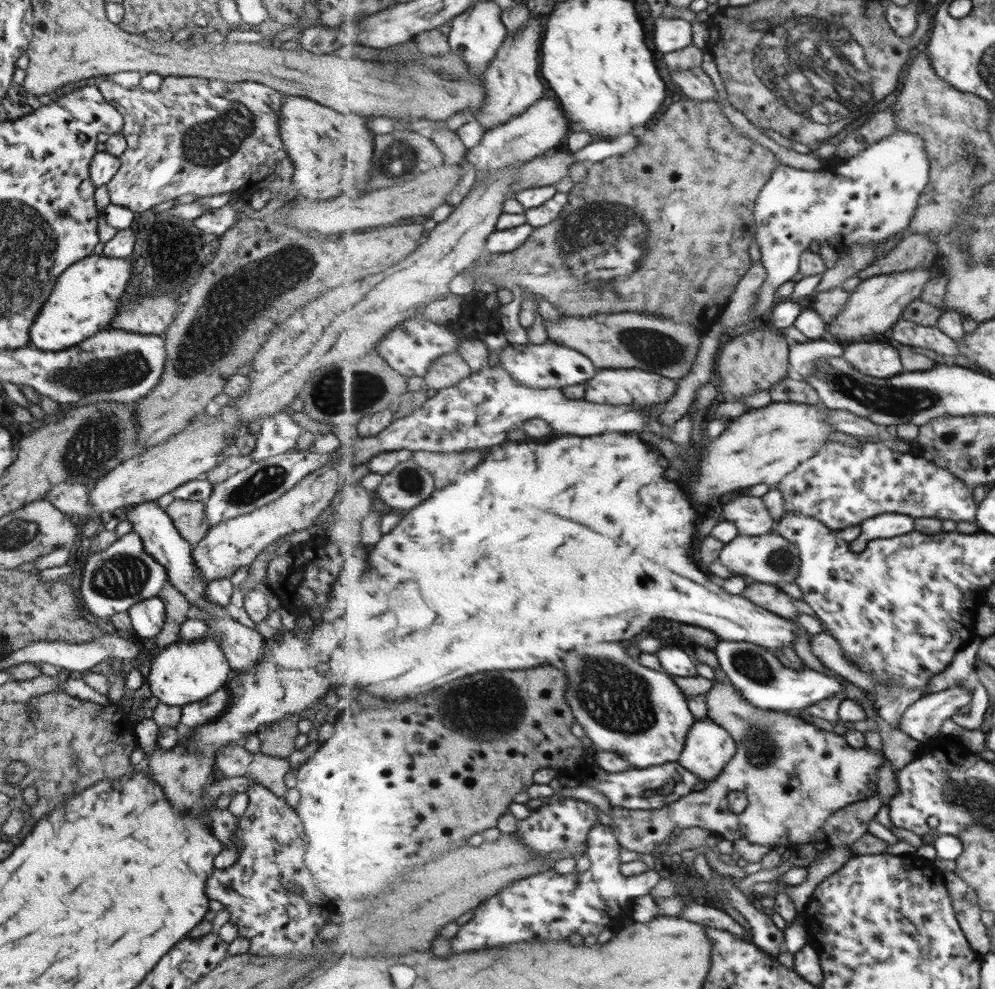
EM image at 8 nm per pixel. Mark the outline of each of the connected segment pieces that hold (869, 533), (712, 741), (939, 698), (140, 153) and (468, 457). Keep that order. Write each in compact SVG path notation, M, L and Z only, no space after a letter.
M882 514L864 520L862 536L853 544L855 551L863 551L872 540L878 538L895 538L915 531L915 517L906 514Z
M713 718L697 719L678 760L706 783L714 781L738 752L738 743Z
M972 685L970 690L955 686L937 692L937 694L928 694L927 696L921 697L906 710L900 728L921 742L930 743L939 736L939 730L941 730L941 726L943 726L947 720L951 720L963 706L971 704L971 698L973 698L972 689Z
M175 75L164 76L157 90L145 90L139 85L131 88L123 88L115 84L112 80L105 79L100 83L95 83L102 97L116 110L122 117L121 134L126 142L126 149L118 156L119 168L111 177L111 180L105 185L111 204L124 206L134 213L151 209L160 202L174 200L181 194L193 194L193 196L217 196L217 194L225 194L225 192L237 192L243 188L249 188L253 184L263 182L263 188L269 188L271 184L275 184L276 194L286 196L289 201L299 196L297 192L290 189L290 180L293 165L287 151L284 149L279 128L277 128L279 109L282 103L283 94L273 90L271 87L265 86L258 82L225 82L213 79L204 79L201 77L176 77Z
M481 449L466 450L466 453L431 453L418 451L413 453L413 460L426 468L435 479L437 488L445 485L446 481L452 481L458 473L473 470L481 464L481 458L486 453Z

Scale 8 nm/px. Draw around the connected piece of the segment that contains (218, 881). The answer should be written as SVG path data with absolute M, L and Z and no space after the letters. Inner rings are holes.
M251 783L246 788L244 794L249 797L249 804L247 804L247 808L245 808L242 817L239 817L237 829L235 829L235 833L233 833L233 840L236 840L238 845L236 847L229 847L232 849L231 852L234 859L233 865L225 870L216 870L213 868L211 875L209 875L208 879L205 881L204 893L208 899L219 901L225 906L225 909L229 912L228 922L234 924L237 928L237 937L245 938L245 940L249 941L249 953L257 956L271 955L273 957L285 957L288 960L292 960L292 955L289 954L289 952L309 950L311 942L315 942L315 940L319 939L316 932L320 926L327 926L328 928L326 928L326 930L330 930L335 918L339 916L339 906L337 906L339 903L333 903L331 901L323 902L323 900L328 900L327 896L319 892L319 890L315 890L316 886L309 886L309 876L311 876L311 874L303 865L303 853L306 849L307 837L304 834L303 825L301 825L298 814L289 808L284 799L276 798L267 788L261 786L259 783ZM289 884L294 884L295 888L301 890L302 893L296 894L287 891L287 886L289 886Z

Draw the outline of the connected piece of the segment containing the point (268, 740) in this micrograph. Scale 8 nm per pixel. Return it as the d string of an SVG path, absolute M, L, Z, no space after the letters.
M289 715L277 722L268 724L265 728L256 730L259 739L259 752L267 756L277 756L287 759L294 748L294 738L299 734L296 722L297 715Z

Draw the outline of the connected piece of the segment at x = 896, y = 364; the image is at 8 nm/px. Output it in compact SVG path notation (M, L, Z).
M862 341L859 344L846 345L843 358L873 378L893 378L906 372L900 350L893 343Z

